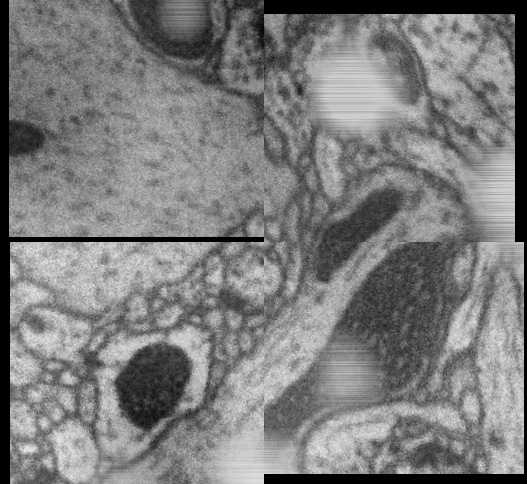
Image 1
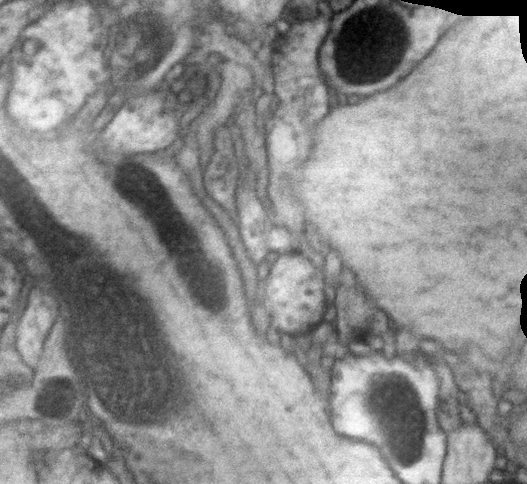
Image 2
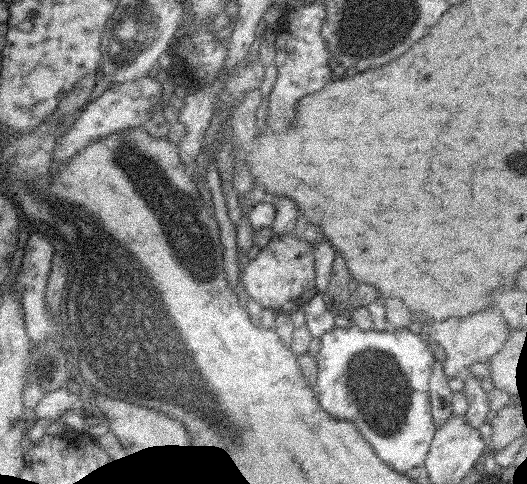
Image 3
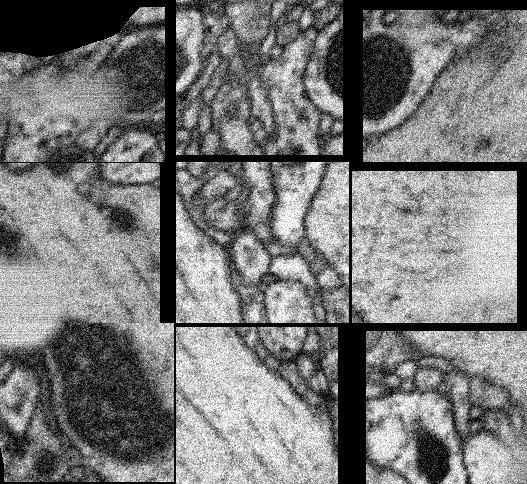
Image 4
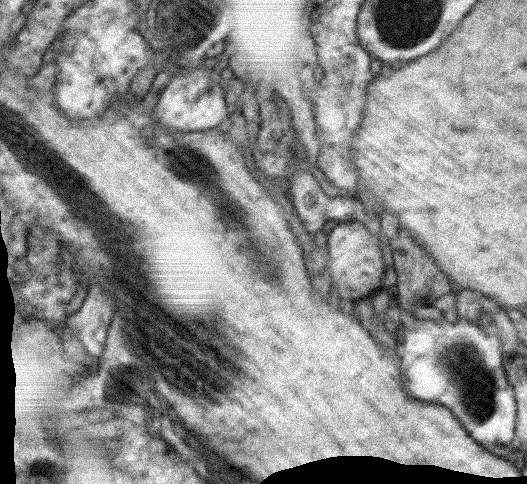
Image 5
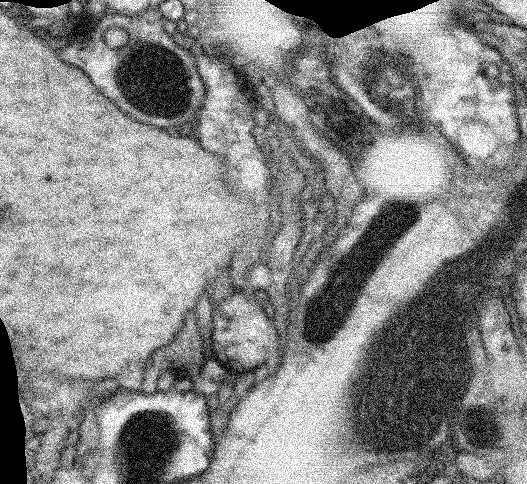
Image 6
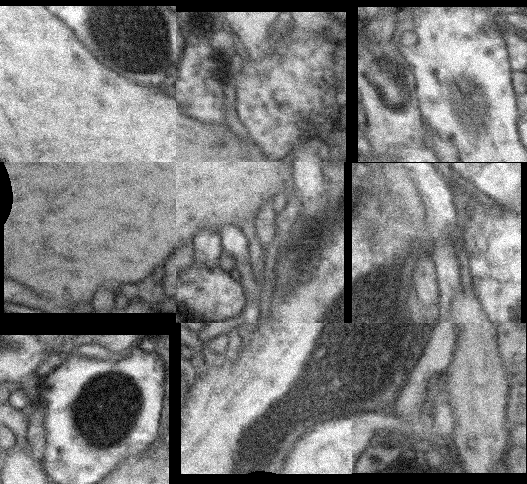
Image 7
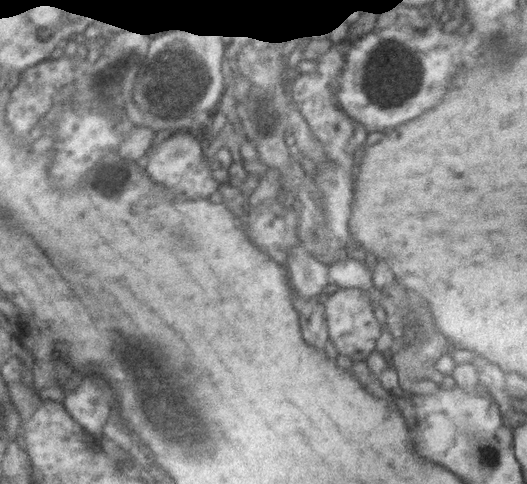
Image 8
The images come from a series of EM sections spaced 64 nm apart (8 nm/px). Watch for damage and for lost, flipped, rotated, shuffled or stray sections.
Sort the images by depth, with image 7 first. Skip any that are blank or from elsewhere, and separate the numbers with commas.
7, 1, 3, 6, 2, 5, 4, 8

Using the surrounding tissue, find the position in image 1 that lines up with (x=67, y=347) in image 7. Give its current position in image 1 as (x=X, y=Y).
(x=113, y=325)

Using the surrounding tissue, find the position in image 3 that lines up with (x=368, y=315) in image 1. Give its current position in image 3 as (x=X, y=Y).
(x=150, y=315)

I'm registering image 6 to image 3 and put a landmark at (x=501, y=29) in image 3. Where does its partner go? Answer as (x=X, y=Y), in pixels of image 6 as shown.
(x=28, y=89)

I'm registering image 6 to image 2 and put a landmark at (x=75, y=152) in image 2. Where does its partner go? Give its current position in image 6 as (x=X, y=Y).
(x=453, y=178)

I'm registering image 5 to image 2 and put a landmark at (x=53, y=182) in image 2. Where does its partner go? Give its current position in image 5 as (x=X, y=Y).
(x=103, y=170)

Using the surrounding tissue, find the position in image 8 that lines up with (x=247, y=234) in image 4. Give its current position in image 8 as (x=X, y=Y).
(x=298, y=247)

